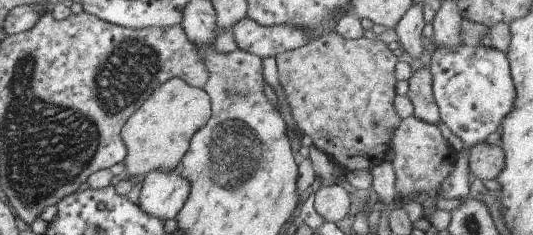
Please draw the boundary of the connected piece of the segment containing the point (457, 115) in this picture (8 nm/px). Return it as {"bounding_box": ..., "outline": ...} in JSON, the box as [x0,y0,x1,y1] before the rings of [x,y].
{"bounding_box":[429,43,515,199],"outline":[[[467,43],[445,49],[437,47],[430,57],[429,71],[431,78],[431,95],[437,105],[439,119],[443,125],[459,137],[463,151],[456,152],[453,169],[449,179],[445,179],[437,193],[443,199],[457,199],[467,196],[467,153],[469,149],[487,139],[487,135],[499,131],[503,117],[513,109],[515,99],[514,83],[509,71],[508,61],[504,53],[483,45],[468,45]]]}

